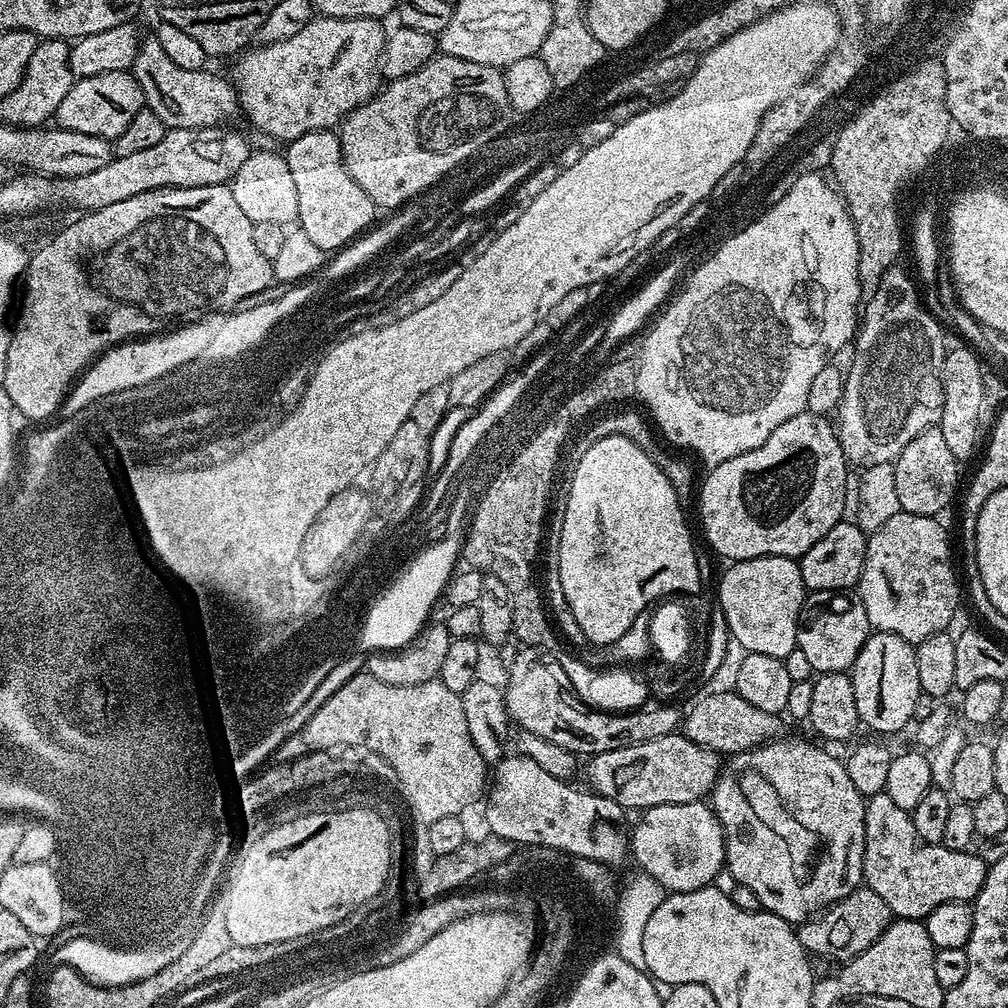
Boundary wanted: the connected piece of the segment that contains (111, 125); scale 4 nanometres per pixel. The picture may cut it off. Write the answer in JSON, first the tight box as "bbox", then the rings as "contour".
{"bbox":[54,71,144,142],"contour":[[[131,71],[107,72],[79,77],[66,98],[62,98],[62,106],[58,106],[54,120],[59,127],[91,136],[103,136],[112,142],[124,133],[126,126],[130,126],[130,118],[134,118],[134,114],[144,107],[144,91]]]}

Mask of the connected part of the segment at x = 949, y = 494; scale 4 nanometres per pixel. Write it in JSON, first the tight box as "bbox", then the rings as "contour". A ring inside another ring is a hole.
{"bbox":[892,426,961,518],"contour":[[[938,426],[918,434],[892,464],[894,490],[898,490],[901,512],[918,514],[922,518],[939,517],[939,512],[956,496],[960,468],[961,465],[954,458],[954,454],[950,454],[950,449],[946,447],[946,442],[942,439],[942,430]]]}

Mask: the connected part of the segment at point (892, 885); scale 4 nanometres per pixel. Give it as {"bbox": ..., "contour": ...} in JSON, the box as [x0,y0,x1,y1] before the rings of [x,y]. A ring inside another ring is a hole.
{"bbox":[863,791,989,920],"contour":[[[886,791],[867,797],[864,805],[864,878],[863,883],[874,894],[882,897],[882,902],[890,906],[893,917],[901,920],[924,920],[938,906],[946,902],[962,902],[963,904],[975,901],[986,882],[989,865],[979,853],[969,850],[955,852],[945,844],[931,844],[926,842],[914,830],[911,815],[902,806],[897,806]]]}

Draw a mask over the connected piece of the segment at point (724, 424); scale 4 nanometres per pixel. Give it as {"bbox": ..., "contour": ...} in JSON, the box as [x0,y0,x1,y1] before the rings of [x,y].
{"bbox":[636,174,862,466],"contour":[[[820,174],[797,175],[789,192],[776,204],[761,211],[744,229],[733,231],[729,240],[722,241],[720,249],[711,253],[708,264],[701,265],[700,272],[696,273],[688,291],[676,300],[676,304],[667,305],[657,315],[659,327],[656,327],[651,339],[648,339],[636,389],[652,405],[653,413],[668,433],[673,446],[677,449],[689,448],[707,466],[738,458],[738,454],[746,454],[762,446],[762,442],[766,442],[766,438],[770,438],[770,434],[774,434],[774,430],[778,430],[782,422],[790,422],[790,418],[805,412],[814,378],[818,378],[826,365],[836,358],[832,356],[838,355],[844,347],[848,348],[853,343],[857,334],[858,317],[862,312],[858,278],[858,234],[839,191],[823,178]]]}

